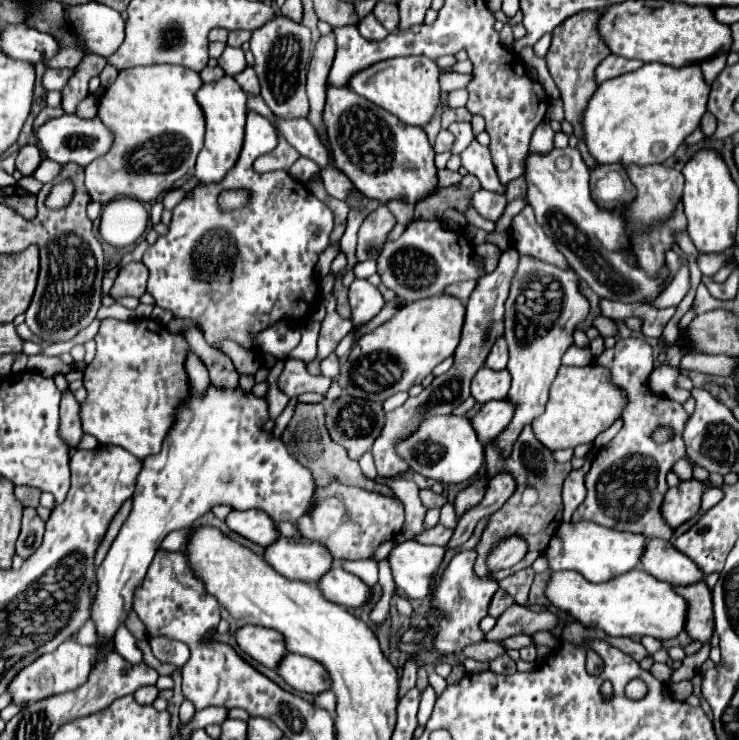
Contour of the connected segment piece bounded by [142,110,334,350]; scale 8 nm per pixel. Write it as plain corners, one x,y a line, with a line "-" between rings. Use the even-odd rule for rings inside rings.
250,110
246,118
246,134
242,152
234,168
220,182
200,182
174,210
168,234
160,236
154,246
144,254
144,264
150,270
150,278
162,278
168,282
168,294
172,294
170,308
180,310
176,316
200,320
200,330
206,344
214,350
220,350
222,340
232,340
238,346
252,350
254,336
264,328
274,326
280,320
302,322
308,320
314,308
322,302
320,286
314,276
314,266
318,256
328,246
328,236
334,226
334,214
326,204
322,204
302,182
294,180
288,172
276,170
268,174
258,174
252,168
252,162
274,150
278,142
276,130
272,124
-
222,190
248,190
250,198
242,210
224,212
218,206
218,194

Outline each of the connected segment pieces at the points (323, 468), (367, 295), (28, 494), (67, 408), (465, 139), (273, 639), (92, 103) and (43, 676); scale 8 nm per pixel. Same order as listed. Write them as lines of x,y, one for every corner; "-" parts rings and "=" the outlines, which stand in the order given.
320,402
318,404
296,404
294,416
292,416
290,424
286,426
286,430
282,432
282,442
286,444
288,452
302,466
306,466
312,472
314,482
320,484
320,486
324,486
324,482
330,482
330,478
340,478
340,482
348,482
348,484
354,484
354,486
364,486
368,490
376,490
376,492
382,492
382,494
392,496
392,490
390,488
380,486
380,484
374,484
372,480
368,480
360,472
358,462
352,462
348,458
348,454
344,454
344,448
336,446
336,442
332,442
328,438
328,432
324,430
324,406
=
354,280
350,284
350,306
352,306
352,328
362,328
368,324
382,308
384,298
378,292
376,286
372,286
368,280
=
16,486
16,490
14,490
14,496
22,502
22,506
32,506
32,508
38,506
40,494
42,494
42,492
32,490
32,488
28,488
28,486
=
68,390
62,396
62,404
60,404
60,432
58,434
60,434
62,442
70,448
70,452
78,448
78,444
84,436
78,410
80,410
80,404
74,400
72,390
=
454,122
448,130
454,134
454,146
452,146
452,154
460,154
460,150
466,150
466,146
474,140
472,138
472,130
470,130
472,126
470,124
466,124
466,122
=
252,624
236,630
236,644
242,654
250,656
252,660
260,662
266,668
276,668
280,656
286,654
284,638
280,638
280,634
=
88,96
86,100
82,100
80,104
78,104
78,110
74,112
78,118
86,118
86,120
90,120
90,118
94,118
96,114
98,114
98,106
96,106
96,98
94,96
=
66,640
52,654
44,654
36,662
32,662
32,666
26,666
24,670
20,670
20,674
12,680
12,686
8,688
14,696
12,702
16,704
38,702
38,700
44,700
46,696
56,696
56,694
76,690
88,680
88,674
94,668
94,662
96,662
96,650
92,646
82,646
76,640

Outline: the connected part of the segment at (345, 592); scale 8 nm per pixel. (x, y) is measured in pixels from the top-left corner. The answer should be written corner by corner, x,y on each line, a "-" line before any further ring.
332,566
328,574
318,580
318,590
326,600
346,608
362,606
370,598
370,588
358,576
340,566

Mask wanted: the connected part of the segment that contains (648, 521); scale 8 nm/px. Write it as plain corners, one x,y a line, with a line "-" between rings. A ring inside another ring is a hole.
642,338
618,340
612,350
604,350
604,354
594,360
594,364
610,368
612,382
626,390
630,406
626,406
622,414
622,430
608,446
598,450
590,472
586,472
586,500
572,514
572,522
590,520
606,528
628,530
646,538
670,540
674,530
666,524
660,512
662,500
668,490
664,476
672,470
676,460
684,458
684,442
680,438
680,432
684,430
688,414
684,412
682,404
658,396
650,390
648,378
652,374
652,362
652,348
-
656,426
672,428
674,438
664,444
654,442
652,432
656,430

